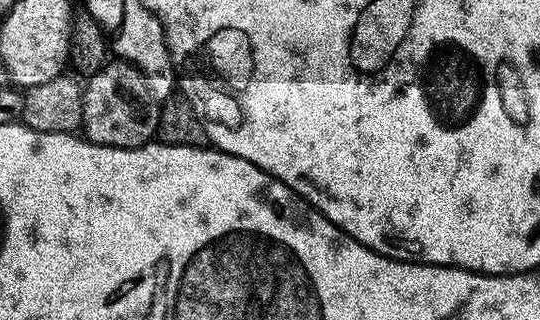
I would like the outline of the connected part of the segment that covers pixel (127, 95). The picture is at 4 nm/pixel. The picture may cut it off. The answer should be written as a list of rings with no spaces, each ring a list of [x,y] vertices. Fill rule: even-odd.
[[[115,58],[107,61],[95,75],[89,76],[84,83],[84,117],[80,128],[81,134],[90,142],[101,147],[119,147],[132,149],[143,147],[151,142],[160,131],[160,101],[148,89],[148,81],[139,67],[133,67],[125,59]]]

